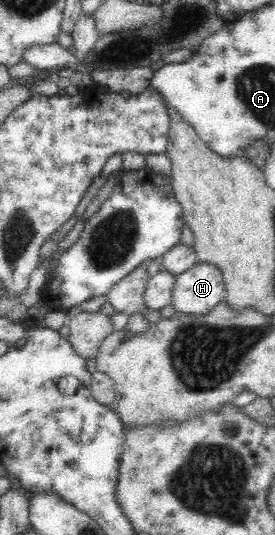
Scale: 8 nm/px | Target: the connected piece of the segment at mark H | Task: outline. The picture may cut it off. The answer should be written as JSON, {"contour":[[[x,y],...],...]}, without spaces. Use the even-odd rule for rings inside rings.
{"contour":[[[196,263],[175,279],[171,305],[178,314],[201,316],[213,310],[224,297],[220,268]]]}

